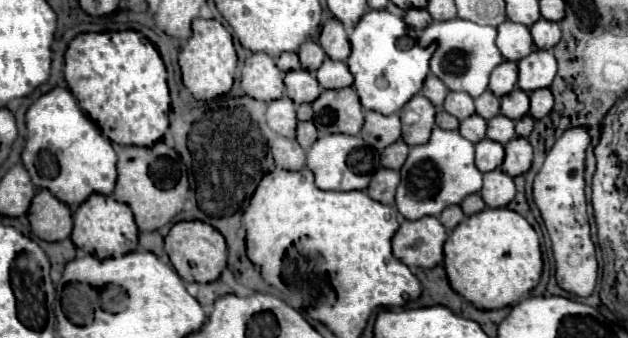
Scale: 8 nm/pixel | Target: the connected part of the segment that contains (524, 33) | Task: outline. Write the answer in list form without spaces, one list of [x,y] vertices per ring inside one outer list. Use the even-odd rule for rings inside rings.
[[[504,21],[498,25],[496,45],[500,53],[504,55],[504,59],[514,61],[514,63],[530,55],[530,51],[534,51],[530,27],[522,23],[514,23],[514,21]]]

